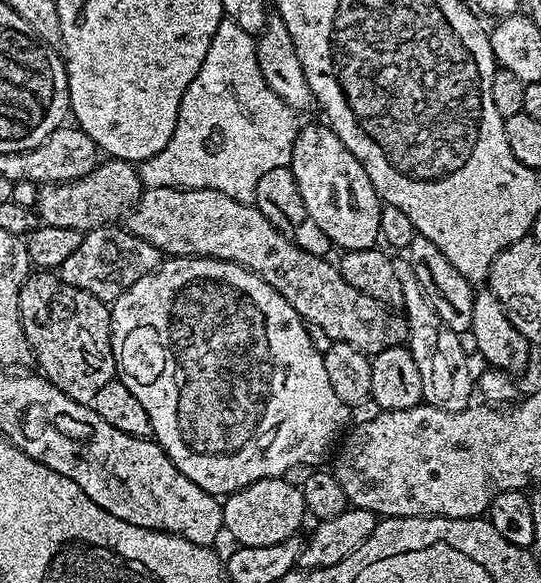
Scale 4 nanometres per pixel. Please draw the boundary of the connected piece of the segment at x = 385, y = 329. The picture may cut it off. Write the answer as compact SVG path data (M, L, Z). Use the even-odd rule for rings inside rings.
M151 187L142 190L139 201L129 210L123 220L124 230L135 237L155 245L169 257L196 257L199 259L222 259L240 267L246 267L251 273L263 277L271 289L275 289L299 313L299 317L311 325L319 325L335 343L346 343L351 349L359 349L370 357L383 353L383 349L396 347L406 342L409 325L400 310L359 293L352 285L343 281L340 270L328 262L328 258L307 253L299 249L253 203L240 203L215 189L185 189L183 187Z

